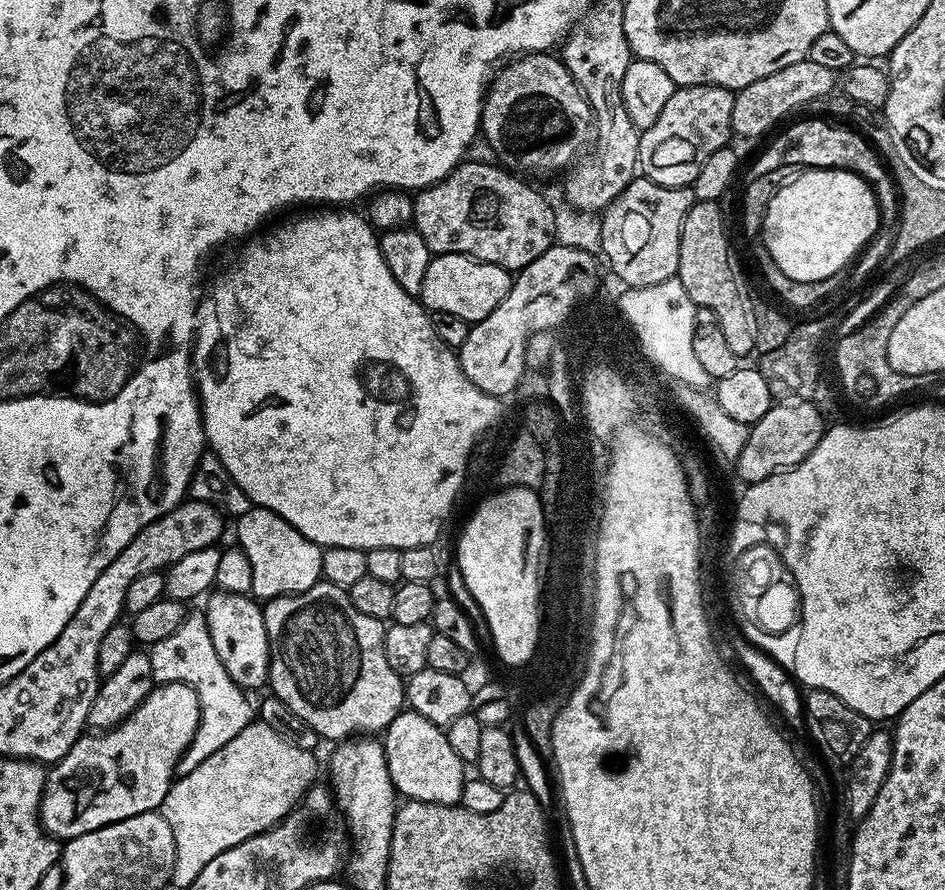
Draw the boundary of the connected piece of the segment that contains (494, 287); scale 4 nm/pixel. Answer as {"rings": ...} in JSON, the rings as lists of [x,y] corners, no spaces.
{"rings":[[[441,252],[433,255],[430,266],[426,266],[426,278],[422,278],[418,299],[429,313],[454,314],[457,318],[475,322],[486,318],[486,314],[493,312],[508,297],[513,279],[513,273],[502,266],[466,254]]]}

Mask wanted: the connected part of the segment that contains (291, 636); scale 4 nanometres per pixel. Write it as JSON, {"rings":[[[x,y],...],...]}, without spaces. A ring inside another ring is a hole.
{"rings":[[[321,579],[319,584],[310,586],[310,590],[302,590],[298,594],[279,596],[267,601],[263,605],[263,609],[268,645],[272,655],[272,661],[268,667],[268,684],[270,685],[271,695],[282,698],[282,702],[286,702],[286,706],[290,706],[290,710],[294,710],[294,714],[298,714],[298,718],[302,718],[302,722],[306,722],[325,741],[339,742],[355,737],[357,734],[383,733],[384,729],[388,727],[388,723],[401,712],[406,704],[404,698],[405,681],[397,672],[390,670],[390,662],[386,662],[386,650],[384,649],[385,621],[370,618],[370,614],[362,614],[362,610],[358,610],[358,606],[354,606],[354,602],[350,602],[346,588],[334,586],[326,579]]]}

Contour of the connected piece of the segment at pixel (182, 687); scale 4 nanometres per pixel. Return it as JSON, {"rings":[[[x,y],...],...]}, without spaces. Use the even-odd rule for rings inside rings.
{"rings":[[[185,684],[153,687],[150,695],[121,724],[80,736],[68,753],[51,765],[40,803],[40,822],[44,831],[61,842],[67,842],[82,834],[90,834],[90,830],[134,818],[134,814],[157,811],[177,775],[178,762],[199,728],[200,699],[193,688]]]}

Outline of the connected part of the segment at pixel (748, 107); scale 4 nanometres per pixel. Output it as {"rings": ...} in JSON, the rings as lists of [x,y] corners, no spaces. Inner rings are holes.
{"rings":[[[807,58],[794,62],[794,66],[782,66],[782,70],[774,70],[774,74],[766,74],[766,78],[758,78],[758,82],[750,82],[750,86],[735,93],[732,131],[737,137],[771,133],[783,116],[790,115],[803,104],[815,105],[822,97],[833,95],[837,88],[837,69],[818,66],[818,62]]]}

